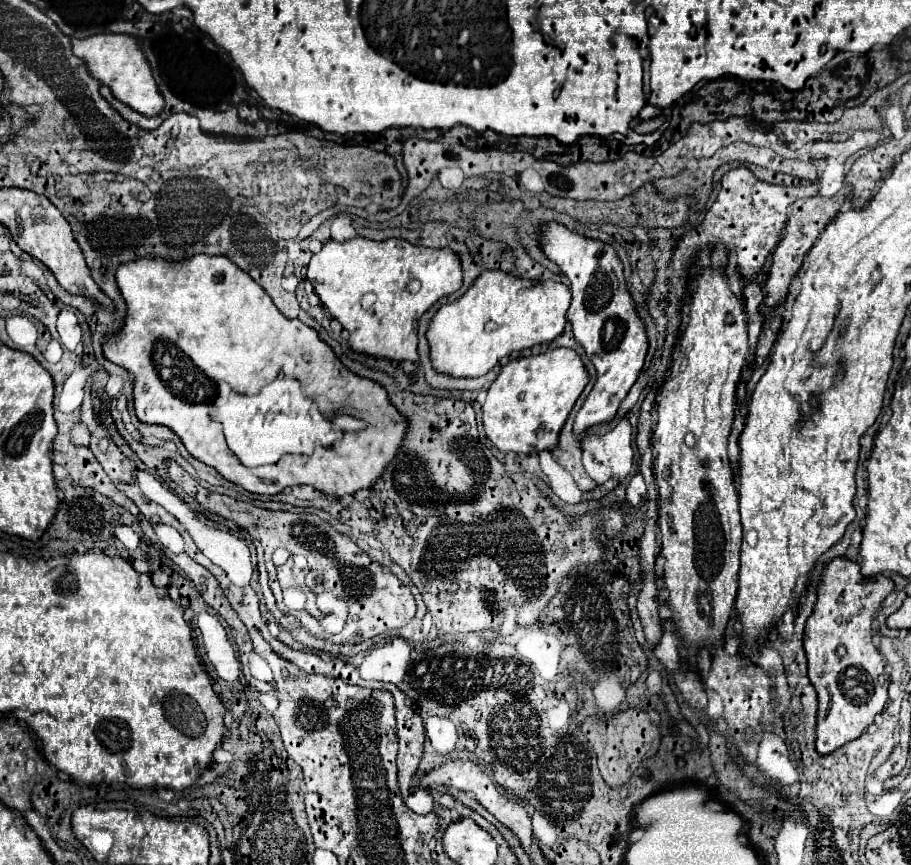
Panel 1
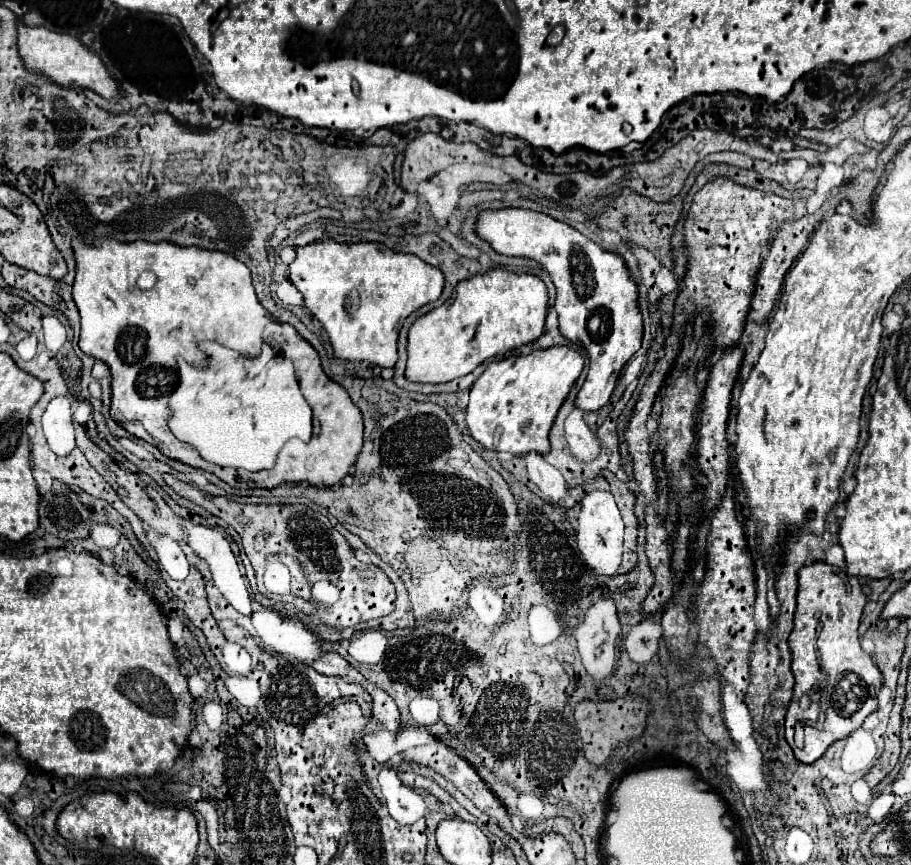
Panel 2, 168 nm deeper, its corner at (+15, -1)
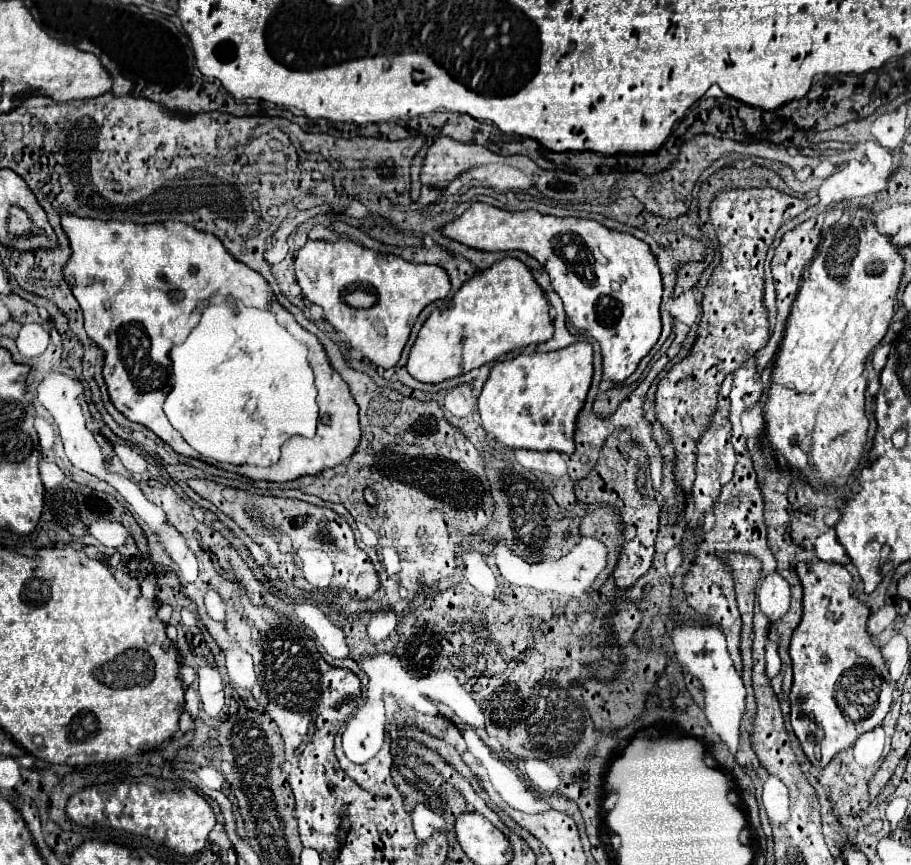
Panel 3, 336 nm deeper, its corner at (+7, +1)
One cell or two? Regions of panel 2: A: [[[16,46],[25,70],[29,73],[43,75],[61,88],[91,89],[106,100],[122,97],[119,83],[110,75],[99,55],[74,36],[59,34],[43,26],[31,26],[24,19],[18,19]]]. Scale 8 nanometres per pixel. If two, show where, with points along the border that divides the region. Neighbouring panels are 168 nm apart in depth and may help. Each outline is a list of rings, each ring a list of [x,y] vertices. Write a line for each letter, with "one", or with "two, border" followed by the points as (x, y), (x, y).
A: one

